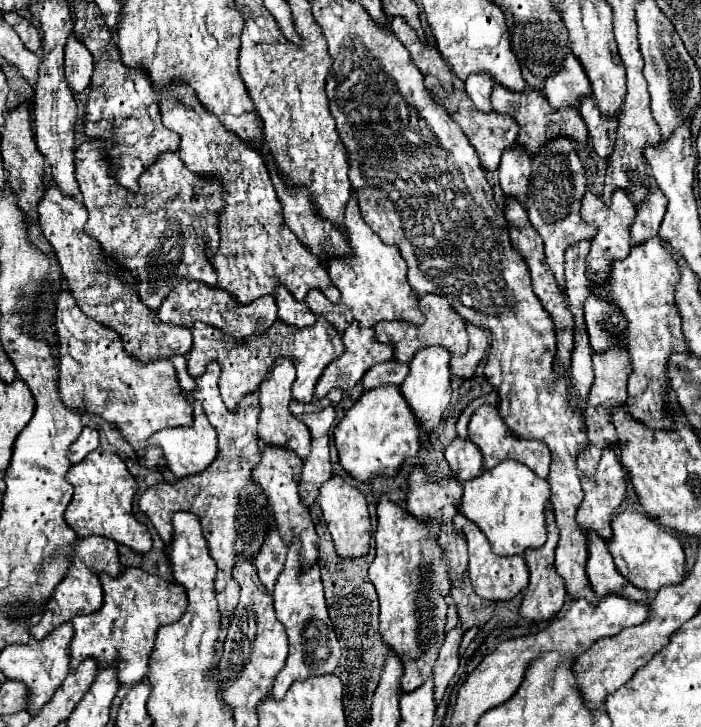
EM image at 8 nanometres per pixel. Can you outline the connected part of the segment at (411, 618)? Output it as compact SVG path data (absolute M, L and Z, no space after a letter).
M387 493L381 495L377 503L377 531L375 531L375 559L369 567L369 581L375 585L381 605L379 615L379 633L383 641L403 659L403 691L417 689L423 679L429 677L439 649L445 639L445 615L447 615L447 595L451 593L451 577L449 577L449 563L445 561L445 549L439 545L439 519L419 519L405 511L405 507L397 505L389 499Z

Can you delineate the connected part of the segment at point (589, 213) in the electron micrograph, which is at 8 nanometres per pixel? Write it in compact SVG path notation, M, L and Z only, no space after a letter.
M585 191L583 195L583 207L581 207L581 215L585 221L595 221L597 223L597 235L591 241L591 249L587 255L587 271L591 275L595 275L599 281L607 275L607 269L611 267L613 259L623 259L629 255L629 227L631 221L635 217L635 205L631 203L629 195L625 191L615 191L611 205L607 205L599 195L595 195L593 191Z

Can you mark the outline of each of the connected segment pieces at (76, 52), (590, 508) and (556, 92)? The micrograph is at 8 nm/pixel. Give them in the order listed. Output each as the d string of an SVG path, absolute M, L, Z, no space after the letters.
M71 33L71 39L65 45L65 77L73 93L83 91L89 87L93 75L93 57L87 51L87 47L77 41L77 37Z
M613 447L603 449L603 455L601 455L601 461L599 461L599 467L597 467L597 475L595 477L581 475L581 485L583 485L585 499L583 499L583 503L577 509L577 523L579 523L579 527L581 529L583 527L585 529L591 529L597 535L601 535L603 539L609 539L611 537L611 525L609 525L611 523L611 517L613 517L615 509L619 507L619 503L623 501L625 487L627 487L627 483L625 483L625 469L619 463Z
M567 47L563 67L545 79L545 97L551 107L559 109L561 105L577 105L581 95L591 95L591 83L583 65L575 59L575 55L571 55L571 47Z

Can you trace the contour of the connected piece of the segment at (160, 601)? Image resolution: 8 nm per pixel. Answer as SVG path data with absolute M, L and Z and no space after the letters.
M123 567L115 577L101 573L99 579L105 595L103 607L91 615L71 619L75 629L71 639L71 667L75 669L83 659L93 657L99 661L99 667L117 665L119 683L135 685L147 677L157 629L175 623L183 615L187 607L187 593L181 585L169 583L139 567Z

